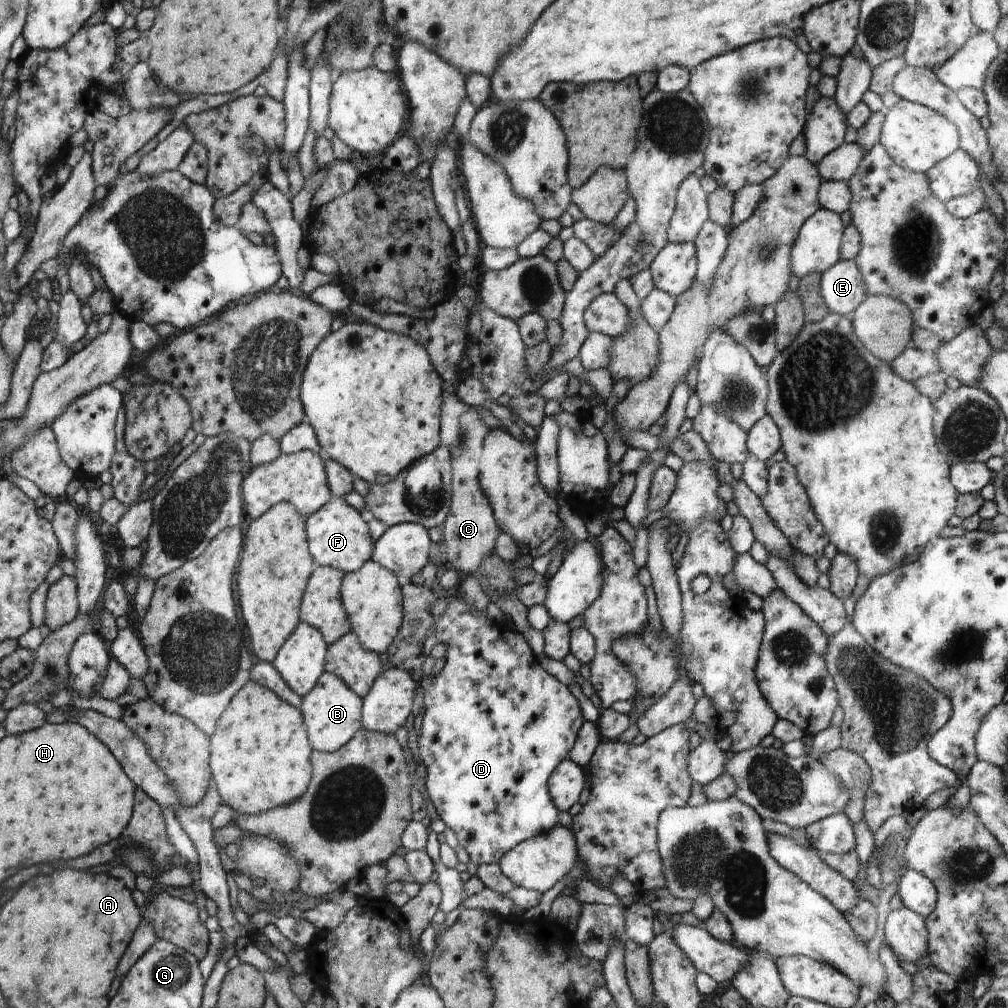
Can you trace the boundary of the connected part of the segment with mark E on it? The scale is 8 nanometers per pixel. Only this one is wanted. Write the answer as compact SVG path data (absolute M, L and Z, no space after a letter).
M844 259L821 273L821 295L832 312L851 316L867 298L862 270L854 259Z

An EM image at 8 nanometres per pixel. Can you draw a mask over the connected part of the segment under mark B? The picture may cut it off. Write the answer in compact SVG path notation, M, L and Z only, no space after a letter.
M323 672L316 686L302 697L299 709L303 713L303 719L308 720L312 748L316 751L327 753L338 751L354 738L358 730L364 728L363 699L350 690L335 673Z

